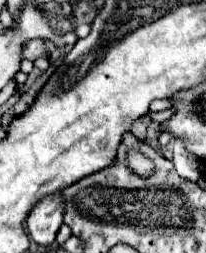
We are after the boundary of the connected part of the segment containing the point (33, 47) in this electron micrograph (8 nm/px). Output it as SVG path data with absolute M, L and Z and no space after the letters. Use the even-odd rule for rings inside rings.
M35 39L35 41L29 41L29 43L25 45L23 55L25 55L25 59L35 61L35 59L39 59L39 57L47 57L47 59L49 59L49 55L51 55L51 53L49 53L47 43L45 43L43 39Z

